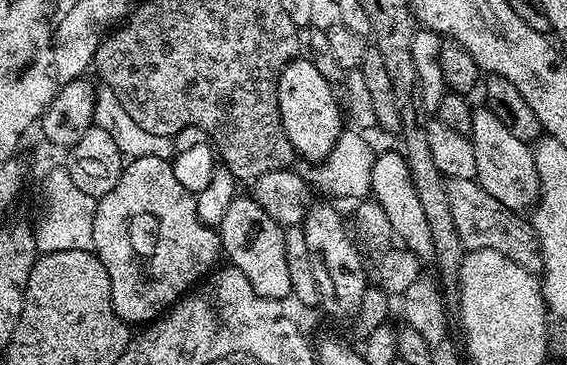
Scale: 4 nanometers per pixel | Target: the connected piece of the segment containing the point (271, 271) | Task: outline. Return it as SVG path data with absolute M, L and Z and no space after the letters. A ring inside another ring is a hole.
M236 197L217 230L226 262L245 273L249 285L253 285L253 293L280 301L291 295L289 268L285 262L284 228L273 217L269 217L265 209L261 209L254 197Z

